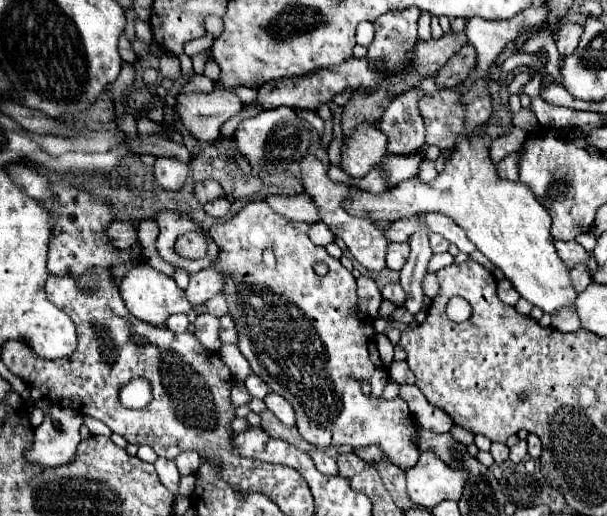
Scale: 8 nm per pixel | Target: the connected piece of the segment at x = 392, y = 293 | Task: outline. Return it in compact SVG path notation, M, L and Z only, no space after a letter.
M399 282L393 284L391 288L383 288L383 296L393 300L393 302L397 302L399 306L403 306L403 302L405 302L405 294L403 294L403 288L401 288Z

